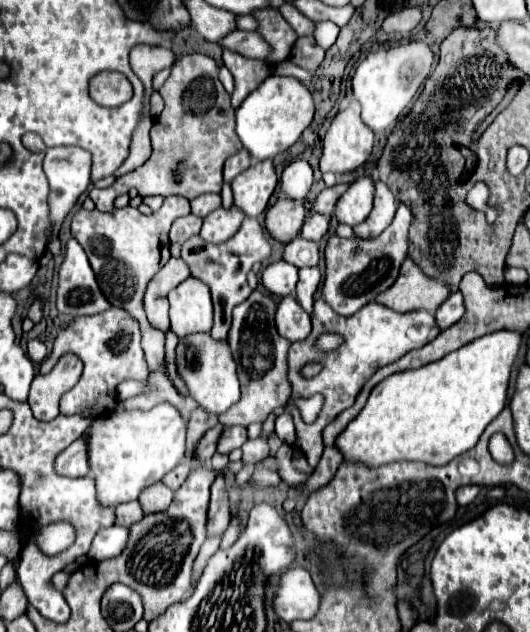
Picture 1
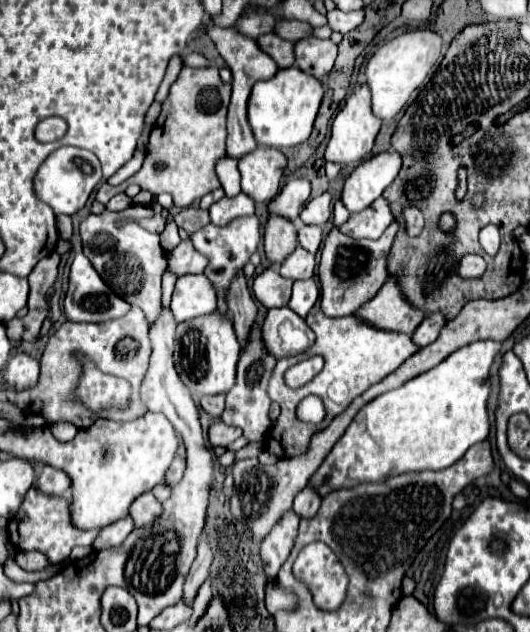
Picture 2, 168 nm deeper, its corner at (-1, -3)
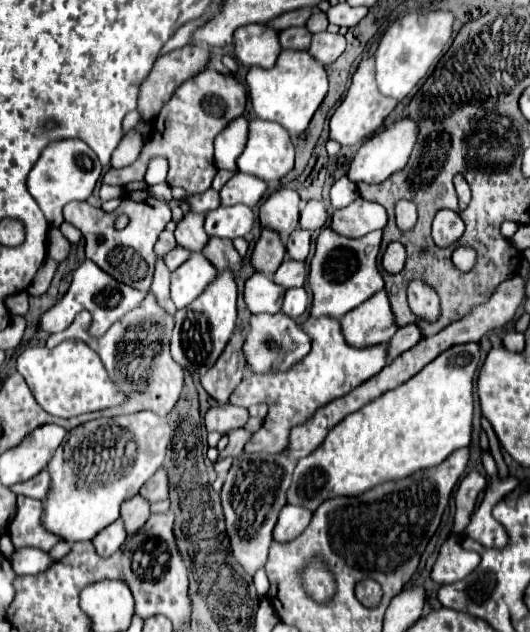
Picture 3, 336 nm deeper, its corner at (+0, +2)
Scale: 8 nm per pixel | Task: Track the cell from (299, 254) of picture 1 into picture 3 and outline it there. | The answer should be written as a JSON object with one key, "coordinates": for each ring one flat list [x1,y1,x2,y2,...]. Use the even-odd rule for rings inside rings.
{"coordinates":[[284,260,280,264,280,268,274,272,272,280,282,286,282,288,300,288,306,282,306,268,304,262,296,262,296,260]]}

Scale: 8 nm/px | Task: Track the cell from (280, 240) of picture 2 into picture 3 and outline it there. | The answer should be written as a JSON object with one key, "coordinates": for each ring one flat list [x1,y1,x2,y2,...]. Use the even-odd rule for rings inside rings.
{"coordinates":[[262,230,254,250,252,250,252,256,250,256,250,264,254,266,256,272,262,272,266,276,272,276,278,266,282,264,286,256,286,248,280,240,280,236,274,232,274,230]]}

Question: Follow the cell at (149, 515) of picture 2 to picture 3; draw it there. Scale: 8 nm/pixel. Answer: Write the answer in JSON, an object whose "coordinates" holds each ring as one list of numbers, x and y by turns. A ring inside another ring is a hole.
{"coordinates":[[140,494,122,504,120,518,124,520,124,528,128,534,138,532,146,524,148,516,150,516,150,504]]}

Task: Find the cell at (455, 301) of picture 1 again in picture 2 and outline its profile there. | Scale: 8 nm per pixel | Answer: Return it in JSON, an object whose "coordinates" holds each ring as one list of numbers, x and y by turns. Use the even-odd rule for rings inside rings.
{"coordinates":[[433,313,429,317,425,317,425,321,417,327,417,331,413,333,413,341,419,343,421,347,433,343,439,337,439,331,443,329,443,325,447,323,447,317,441,313]]}

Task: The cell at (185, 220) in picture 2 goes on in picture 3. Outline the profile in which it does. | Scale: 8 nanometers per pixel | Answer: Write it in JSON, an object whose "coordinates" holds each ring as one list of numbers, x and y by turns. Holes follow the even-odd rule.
{"coordinates":[[206,190,202,194,194,194,194,196,188,196,190,200,190,210,192,212,202,212,206,214,208,210,214,210,220,206,220,198,218,198,218,192,216,190]]}

